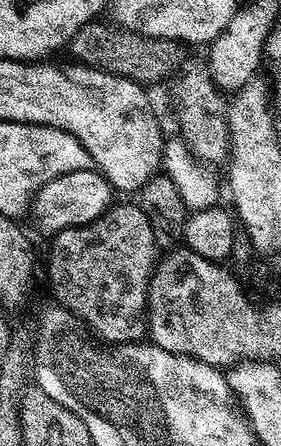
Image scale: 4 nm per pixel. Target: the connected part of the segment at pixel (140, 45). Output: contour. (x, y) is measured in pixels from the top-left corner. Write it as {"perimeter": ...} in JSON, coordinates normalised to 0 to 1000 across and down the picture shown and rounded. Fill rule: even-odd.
{"perimeter":[[[367,45],[302,52],[253,85],[249,112],[270,141],[327,148],[331,155],[367,157],[381,166],[423,166],[498,188],[580,184],[609,173],[619,177],[669,146],[669,105],[637,87],[512,85],[505,76],[477,76],[466,67],[406,54],[377,58]]]}

